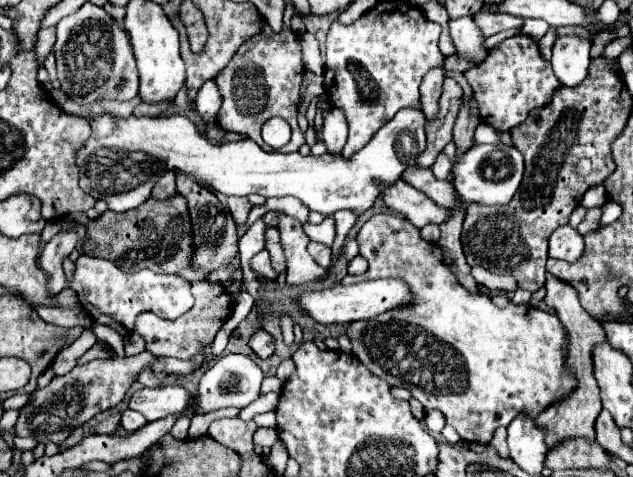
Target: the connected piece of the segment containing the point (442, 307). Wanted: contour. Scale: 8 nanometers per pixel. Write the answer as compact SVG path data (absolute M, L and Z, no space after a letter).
M373 215L359 229L357 241L359 255L369 261L369 271L357 281L401 277L409 283L415 295L415 305L393 309L369 321L353 321L347 327L347 335L353 343L353 355L367 365L373 375L389 381L393 387L409 389L425 409L441 411L463 441L487 445L499 425L507 427L519 413L535 419L543 409L573 393L573 387L577 389L573 369L565 365L569 337L555 315L533 309L531 305L509 303L501 309L495 307L487 295L473 295L467 289L461 289L443 261L439 245L425 241L419 229L401 215Z

